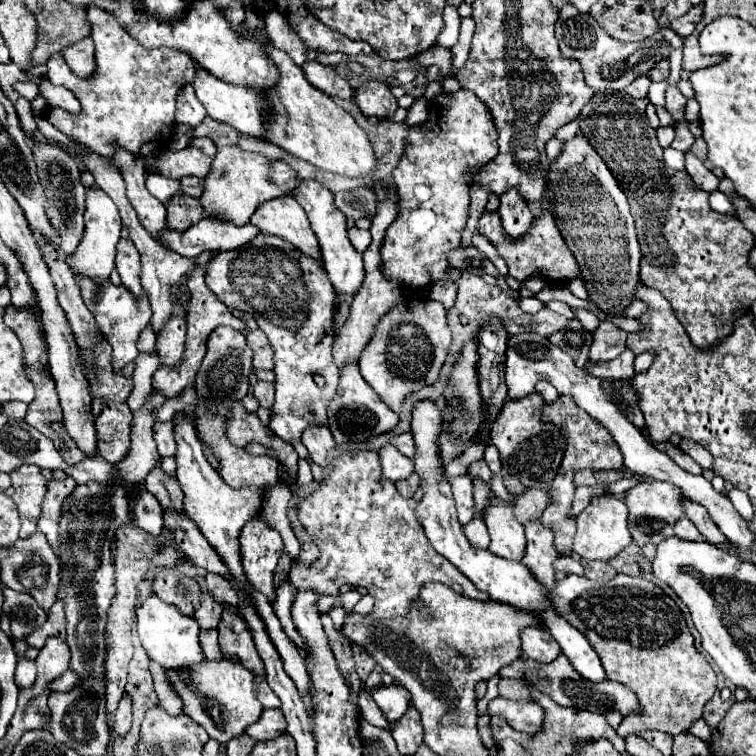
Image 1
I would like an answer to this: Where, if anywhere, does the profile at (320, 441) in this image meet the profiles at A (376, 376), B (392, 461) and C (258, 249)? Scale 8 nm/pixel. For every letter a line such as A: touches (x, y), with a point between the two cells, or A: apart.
A: apart
B: apart
C: touches (311, 426)

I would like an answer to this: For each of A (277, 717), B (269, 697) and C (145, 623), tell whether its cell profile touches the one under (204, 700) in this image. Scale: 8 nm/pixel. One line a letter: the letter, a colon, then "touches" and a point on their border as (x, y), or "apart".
A: touches (254, 722)
B: touches (255, 693)
C: touches (185, 666)

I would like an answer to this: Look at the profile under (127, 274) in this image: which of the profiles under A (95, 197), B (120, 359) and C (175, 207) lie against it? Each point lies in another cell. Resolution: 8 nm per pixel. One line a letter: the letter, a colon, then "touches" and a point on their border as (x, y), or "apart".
A: touches (115, 253)
B: touches (131, 293)
C: apart

